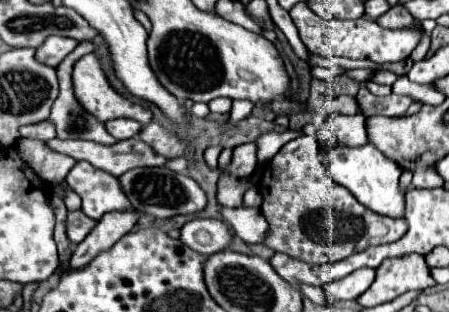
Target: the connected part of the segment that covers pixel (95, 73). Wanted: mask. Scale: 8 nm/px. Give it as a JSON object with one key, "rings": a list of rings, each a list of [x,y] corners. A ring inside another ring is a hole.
{"rings":[[[85,55],[83,59],[79,59],[75,63],[75,69],[73,69],[73,85],[75,85],[75,95],[79,99],[79,103],[83,107],[87,107],[87,111],[91,115],[95,115],[99,121],[111,121],[111,119],[119,119],[119,117],[127,117],[127,119],[135,119],[139,121],[141,125],[147,125],[151,119],[153,119],[153,113],[151,109],[139,105],[139,103],[133,103],[125,97],[121,97],[109,83],[103,67],[101,67],[101,61],[95,57],[95,55]]]}

